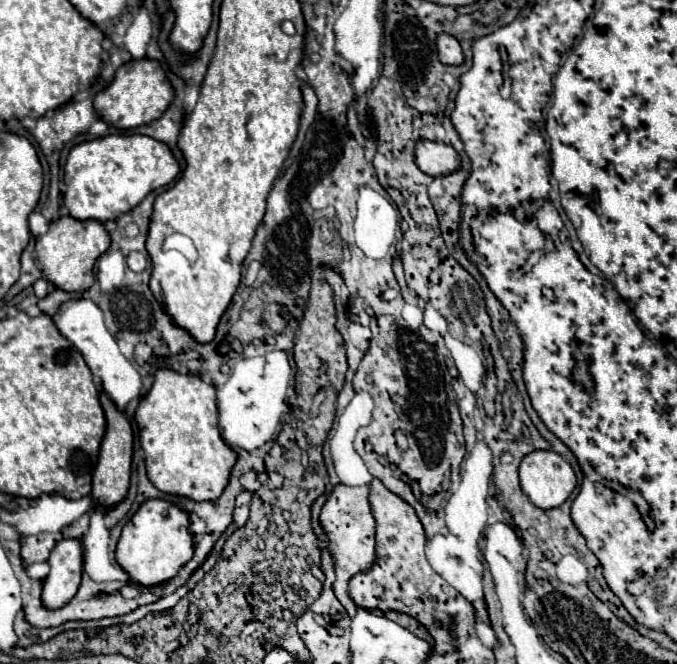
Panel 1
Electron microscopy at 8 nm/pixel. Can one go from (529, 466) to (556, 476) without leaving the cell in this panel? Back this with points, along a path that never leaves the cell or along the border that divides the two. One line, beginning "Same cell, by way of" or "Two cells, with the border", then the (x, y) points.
Same cell, by way of (543, 470)

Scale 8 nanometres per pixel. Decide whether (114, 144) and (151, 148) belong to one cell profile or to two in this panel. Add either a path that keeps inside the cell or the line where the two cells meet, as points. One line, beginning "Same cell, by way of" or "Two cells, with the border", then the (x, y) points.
Same cell, by way of (134, 140)

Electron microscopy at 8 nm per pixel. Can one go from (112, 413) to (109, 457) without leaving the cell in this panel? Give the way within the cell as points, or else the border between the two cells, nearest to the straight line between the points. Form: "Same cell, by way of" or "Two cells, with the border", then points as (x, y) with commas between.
Same cell, by way of (112, 435)

